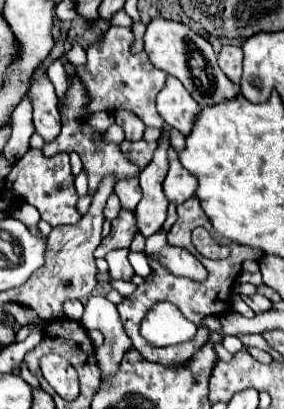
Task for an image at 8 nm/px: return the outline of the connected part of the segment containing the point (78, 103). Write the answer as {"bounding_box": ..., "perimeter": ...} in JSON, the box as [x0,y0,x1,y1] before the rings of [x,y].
{"bounding_box":[41,77,139,195],"perimeter":[[[77,77],[71,79],[71,85],[63,97],[63,103],[59,103],[59,113],[61,113],[61,133],[53,139],[53,141],[45,141],[41,151],[45,157],[53,157],[57,153],[77,153],[83,161],[83,169],[87,173],[87,179],[89,179],[89,193],[93,195],[99,187],[99,181],[105,177],[105,175],[115,175],[117,179],[123,179],[123,177],[133,177],[139,173],[139,167],[135,167],[133,163],[129,163],[125,159],[125,155],[117,149],[117,143],[109,143],[103,139],[103,131],[95,131],[87,125],[87,117],[89,117],[89,111],[87,111],[87,103],[89,103],[89,95],[87,95],[87,89],[83,87],[83,83],[79,83]]]}

